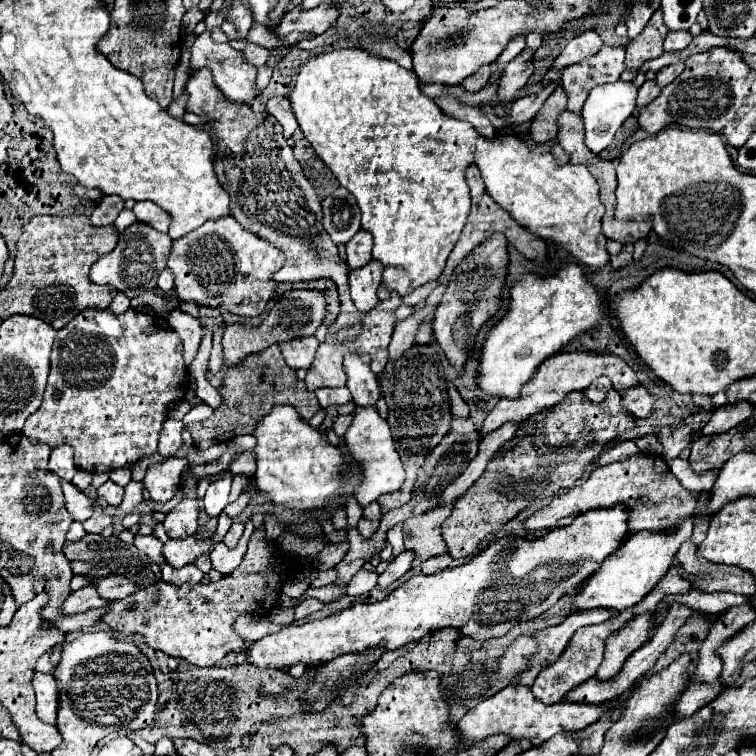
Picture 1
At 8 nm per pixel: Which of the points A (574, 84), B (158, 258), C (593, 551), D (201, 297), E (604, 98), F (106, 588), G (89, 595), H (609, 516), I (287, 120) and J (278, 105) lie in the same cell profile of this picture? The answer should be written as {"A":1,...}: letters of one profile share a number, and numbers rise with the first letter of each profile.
{"A":1,"B":2,"C":3,"D":4,"E":5,"F":6,"G":7,"H":3,"I":8,"J":8}

